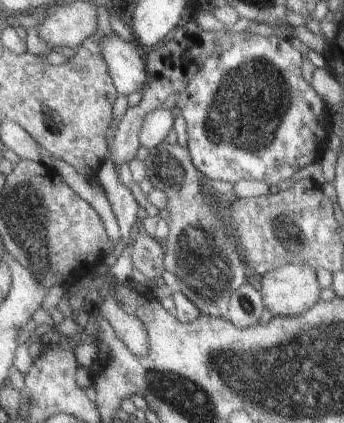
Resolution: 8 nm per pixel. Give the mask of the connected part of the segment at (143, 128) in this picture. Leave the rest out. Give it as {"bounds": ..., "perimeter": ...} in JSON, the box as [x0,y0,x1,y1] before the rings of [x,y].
{"bounds":[137,108,174,149],"perimeter":[[[156,108],[149,111],[139,125],[139,133],[137,133],[139,146],[152,149],[160,145],[167,133],[171,131],[173,121],[174,118],[169,109]]]}

